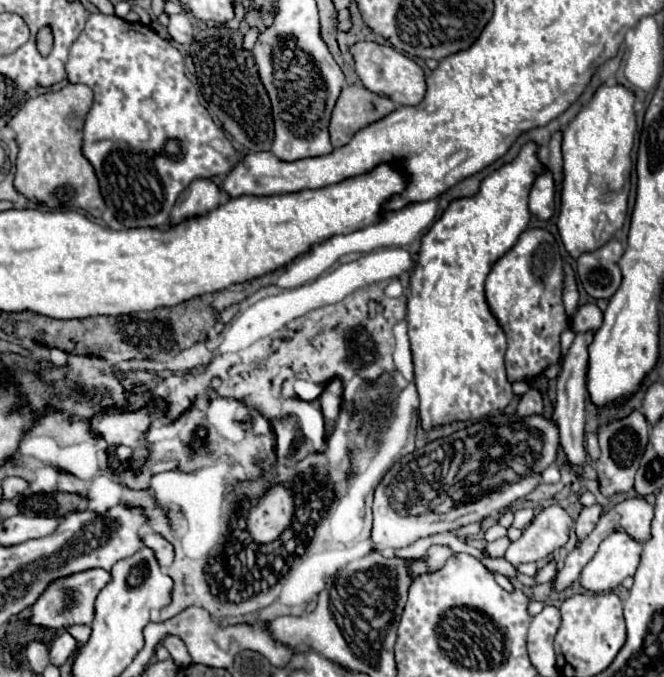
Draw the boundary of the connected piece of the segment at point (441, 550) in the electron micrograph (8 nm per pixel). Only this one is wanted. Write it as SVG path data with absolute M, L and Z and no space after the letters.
M433 545L433 547L429 547L425 559L427 559L429 569L437 571L437 569L443 567L443 563L447 561L447 557L451 557L451 555L453 555L453 551L449 547L445 547L445 545Z

